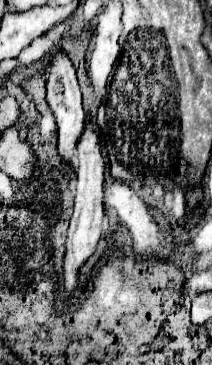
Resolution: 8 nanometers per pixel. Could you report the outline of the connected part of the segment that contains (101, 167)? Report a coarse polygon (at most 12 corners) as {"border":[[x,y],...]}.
{"border":[[85,117],[77,143],[77,197],[67,233],[65,293],[101,239],[99,133]]}

